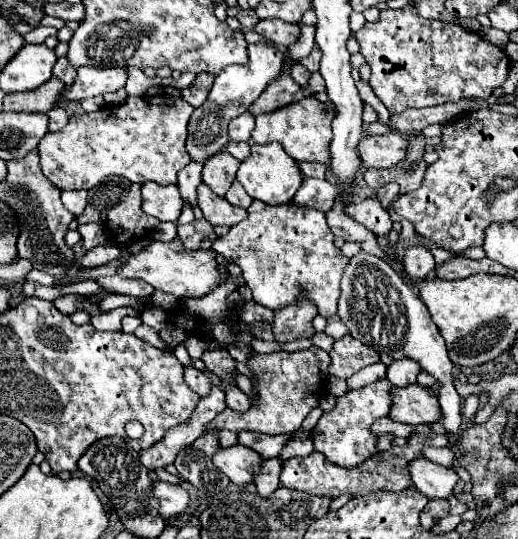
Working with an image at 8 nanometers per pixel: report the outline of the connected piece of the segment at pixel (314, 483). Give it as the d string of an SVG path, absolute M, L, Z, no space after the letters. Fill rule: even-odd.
M417 426L415 432L409 436L409 444L399 448L391 448L387 452L375 454L375 458L363 462L363 466L355 466L355 468L341 468L335 466L331 462L327 462L327 458L323 458L323 454L319 454L317 450L313 450L309 456L305 458L289 458L283 462L283 472L281 472L281 484L285 488L291 490L301 490L307 494L315 494L315 496L329 496L329 498L337 498L341 494L369 494L375 490L405 490L409 488L411 482L411 474L409 474L409 464L415 458L423 458L421 450L427 446L447 446L449 438L443 434L433 434L429 430L429 426Z

